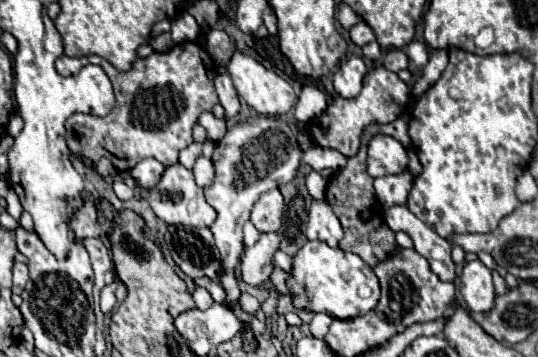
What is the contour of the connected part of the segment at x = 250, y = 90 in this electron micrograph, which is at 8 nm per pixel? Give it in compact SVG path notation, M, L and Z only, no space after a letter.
M235 54L231 58L231 62L227 64L229 76L233 80L233 86L239 94L239 100L247 102L249 108L257 110L261 116L283 116L291 110L291 106L295 104L295 92L291 88L291 84L287 84L283 78L279 78L275 72L263 68L259 62L251 60L245 54Z

